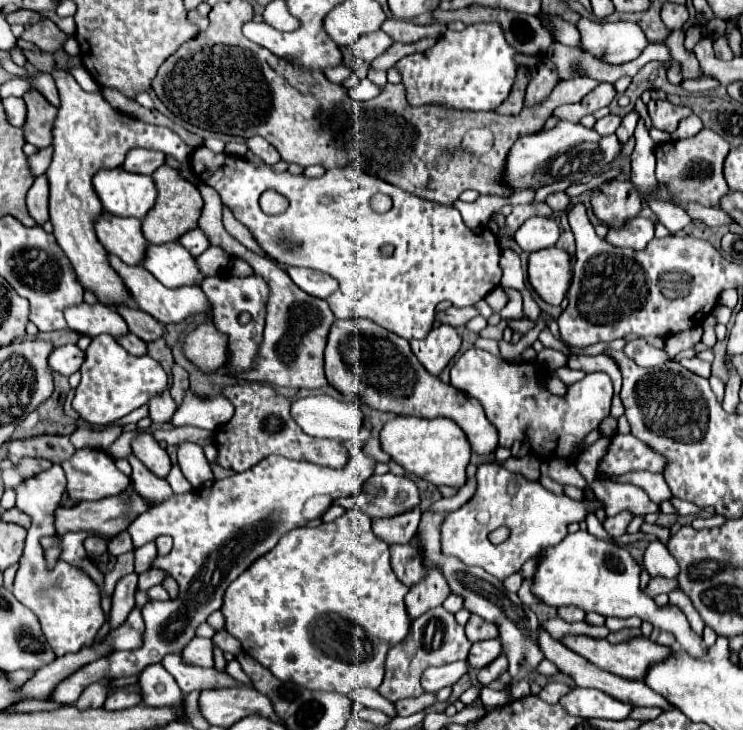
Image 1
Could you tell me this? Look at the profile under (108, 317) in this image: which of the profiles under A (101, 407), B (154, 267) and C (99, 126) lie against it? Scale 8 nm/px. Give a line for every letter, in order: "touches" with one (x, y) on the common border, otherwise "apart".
A: touches (104, 333)
B: apart
C: touches (105, 303)

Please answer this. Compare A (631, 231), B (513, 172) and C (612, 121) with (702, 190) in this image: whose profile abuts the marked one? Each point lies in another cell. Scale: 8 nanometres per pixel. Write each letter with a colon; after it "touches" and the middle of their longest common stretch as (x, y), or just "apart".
A: apart
B: apart
C: apart

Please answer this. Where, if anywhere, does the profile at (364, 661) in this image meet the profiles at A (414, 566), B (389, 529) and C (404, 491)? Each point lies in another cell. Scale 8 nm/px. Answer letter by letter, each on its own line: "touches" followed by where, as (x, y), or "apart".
A: touches (394, 571)
B: touches (377, 535)
C: touches (361, 511)

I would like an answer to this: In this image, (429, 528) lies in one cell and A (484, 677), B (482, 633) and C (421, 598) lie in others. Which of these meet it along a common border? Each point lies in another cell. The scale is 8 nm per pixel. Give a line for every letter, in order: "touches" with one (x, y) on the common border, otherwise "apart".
A: touches (507, 661)
B: touches (488, 622)
C: touches (442, 575)

